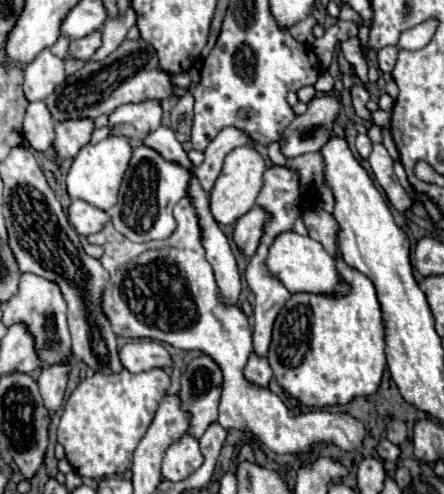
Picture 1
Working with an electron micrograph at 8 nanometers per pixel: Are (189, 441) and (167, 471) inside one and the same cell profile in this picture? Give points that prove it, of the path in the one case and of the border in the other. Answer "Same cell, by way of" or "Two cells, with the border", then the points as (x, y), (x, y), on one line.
Same cell, by way of (181, 449)

